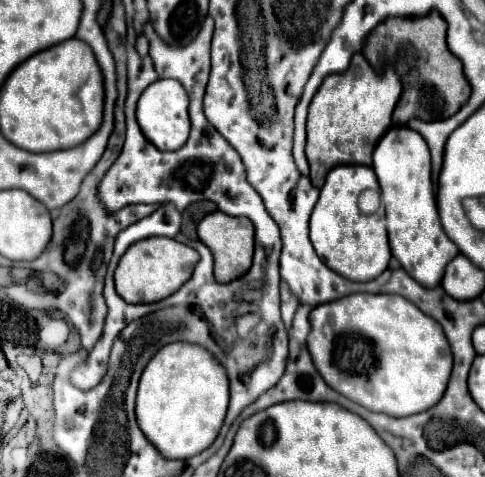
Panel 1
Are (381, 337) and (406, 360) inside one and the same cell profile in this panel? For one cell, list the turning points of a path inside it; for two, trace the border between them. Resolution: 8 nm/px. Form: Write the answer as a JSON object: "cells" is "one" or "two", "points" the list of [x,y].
{"cells":"one","points":[[388,355]]}

